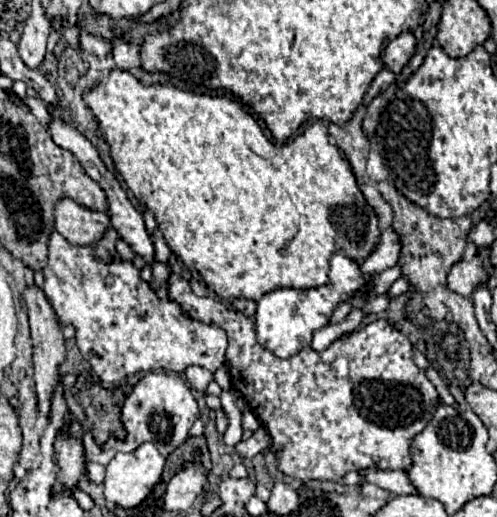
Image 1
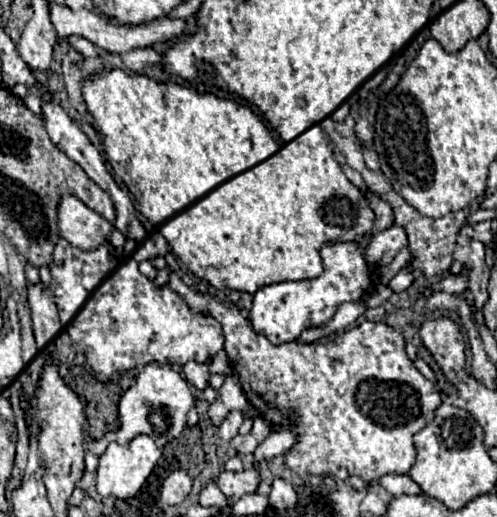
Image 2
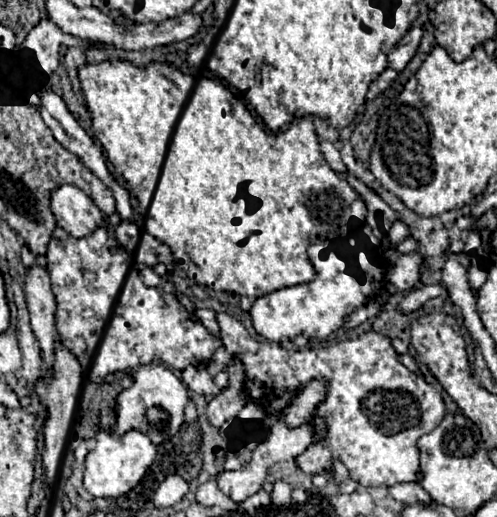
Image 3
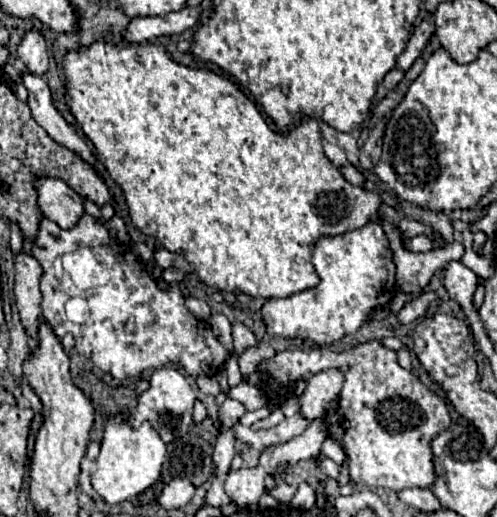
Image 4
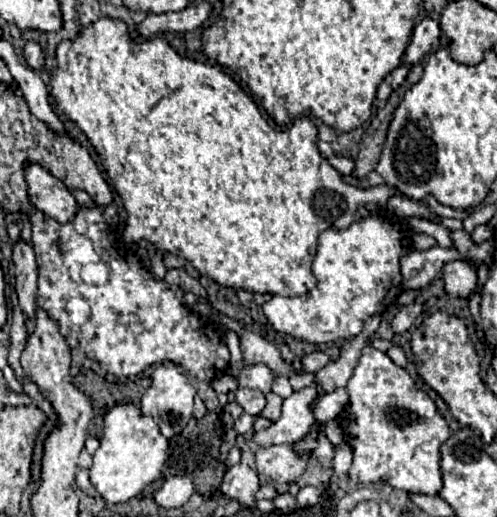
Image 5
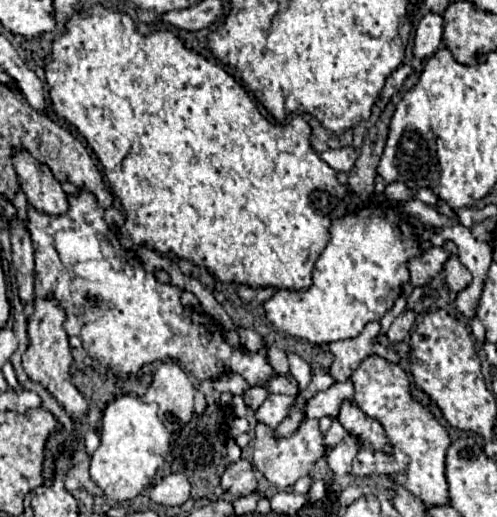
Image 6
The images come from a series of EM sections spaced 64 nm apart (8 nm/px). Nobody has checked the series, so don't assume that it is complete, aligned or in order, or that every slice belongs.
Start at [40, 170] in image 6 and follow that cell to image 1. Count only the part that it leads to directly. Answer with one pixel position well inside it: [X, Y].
[78, 226]

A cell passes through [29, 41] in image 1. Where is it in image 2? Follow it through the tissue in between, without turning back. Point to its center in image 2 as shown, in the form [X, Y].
[37, 44]

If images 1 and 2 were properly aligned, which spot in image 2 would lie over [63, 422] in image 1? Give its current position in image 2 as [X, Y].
[58, 416]

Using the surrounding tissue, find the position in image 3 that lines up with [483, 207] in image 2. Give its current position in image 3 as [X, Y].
[482, 208]

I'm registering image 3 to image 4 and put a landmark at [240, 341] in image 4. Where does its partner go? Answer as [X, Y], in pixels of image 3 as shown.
[232, 338]

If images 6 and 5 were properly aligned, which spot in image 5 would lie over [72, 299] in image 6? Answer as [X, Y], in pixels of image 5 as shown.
[72, 299]

